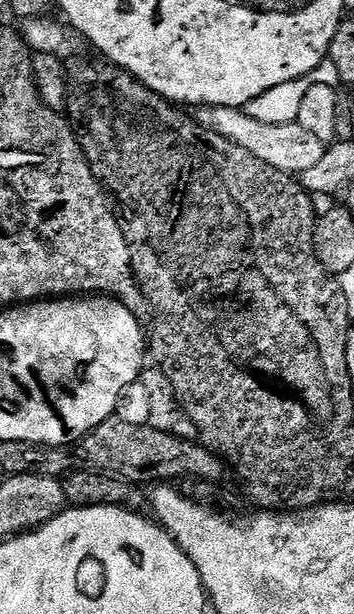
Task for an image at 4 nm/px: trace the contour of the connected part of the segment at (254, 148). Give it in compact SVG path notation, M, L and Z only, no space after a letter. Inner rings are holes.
M199 107L196 119L208 130L218 132L224 138L244 146L244 150L256 154L260 162L268 162L268 166L276 166L276 170L281 172L300 174L304 170L312 170L312 166L316 166L316 162L324 158L327 149L327 145L322 144L320 138L316 138L316 134L312 134L297 122L268 126L268 122L256 122L256 118L252 118L241 108Z

